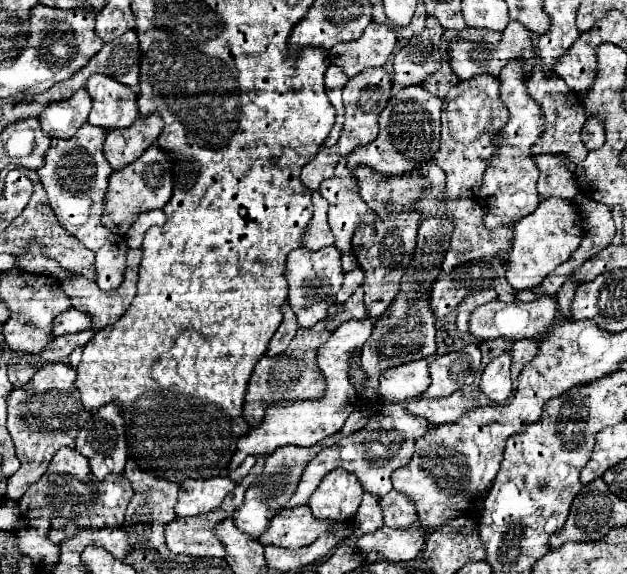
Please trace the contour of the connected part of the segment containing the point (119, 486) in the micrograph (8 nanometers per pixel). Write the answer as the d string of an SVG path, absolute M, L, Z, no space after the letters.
M63 447L51 459L47 473L27 489L17 505L23 517L47 517L51 521L51 533L47 533L47 537L51 537L53 543L61 543L79 529L97 531L121 527L131 499L133 489L123 475L111 475L105 479L105 483L101 483L95 479L87 459L81 453L71 447Z

